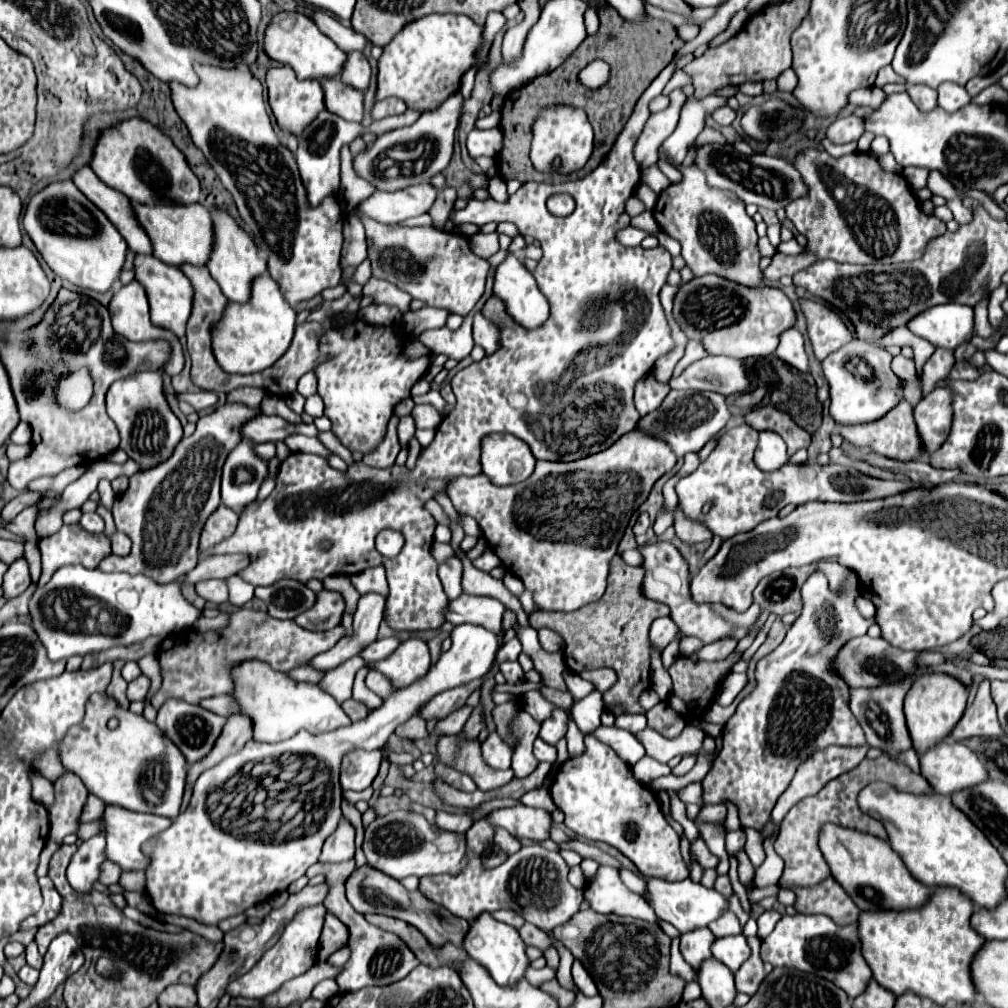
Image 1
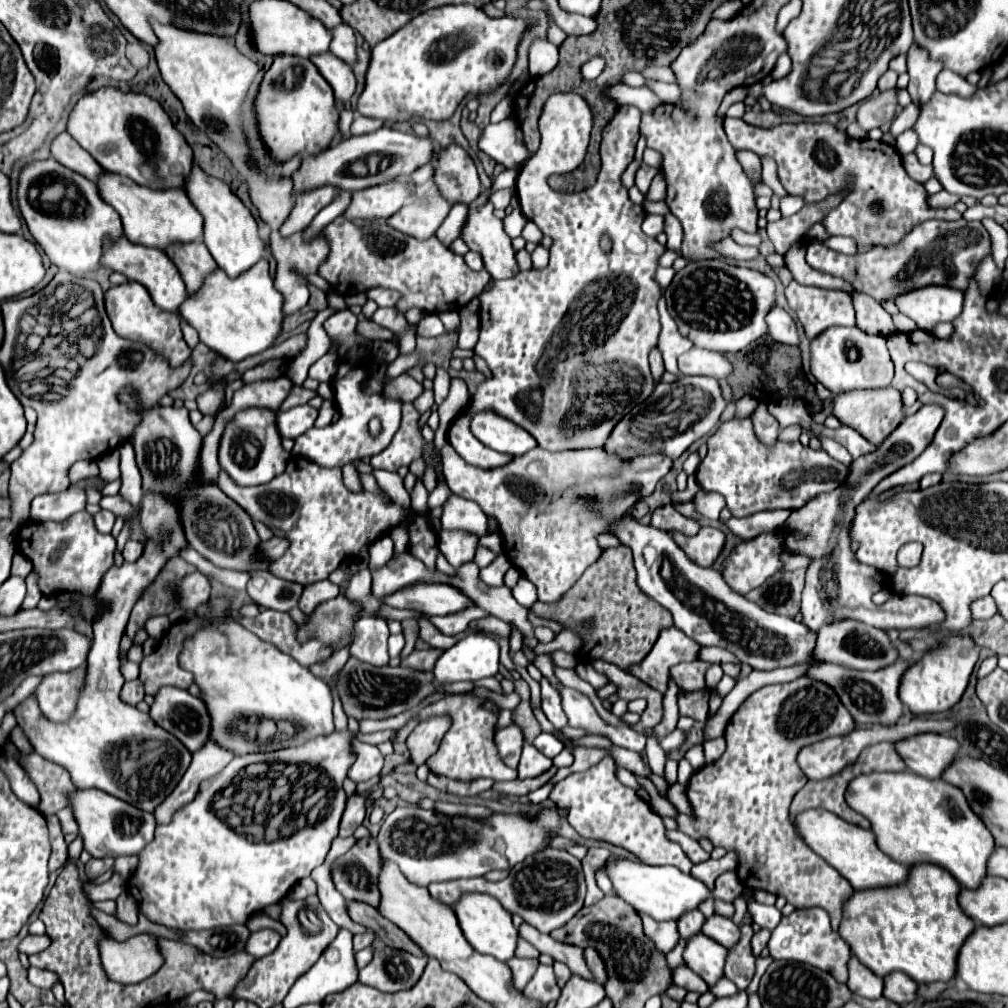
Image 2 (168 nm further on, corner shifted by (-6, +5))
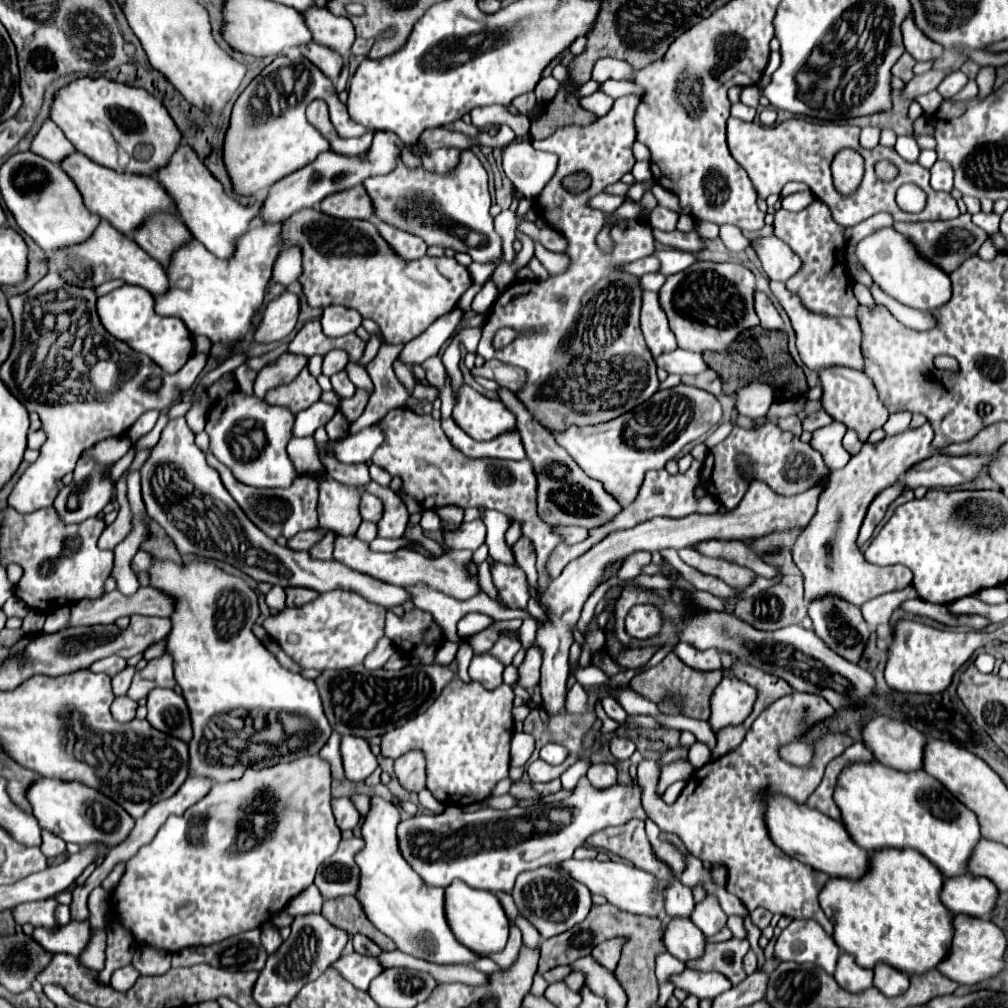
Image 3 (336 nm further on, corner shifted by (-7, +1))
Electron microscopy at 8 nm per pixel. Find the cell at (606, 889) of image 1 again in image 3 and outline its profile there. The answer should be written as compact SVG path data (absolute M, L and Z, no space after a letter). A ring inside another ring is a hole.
M663 952L659 954L657 958L657 980L659 980L659 1006L665 1006L667 1000L673 996L673 982L671 982L671 976L675 974L681 974L685 970L685 964L679 962L675 956L671 956L669 952Z

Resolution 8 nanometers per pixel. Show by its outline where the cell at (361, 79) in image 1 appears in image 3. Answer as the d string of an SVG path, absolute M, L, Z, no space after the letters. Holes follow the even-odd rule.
M311 6L301 14L317 44L329 46L339 54L347 54L351 50L351 44L355 40L355 30L349 18L335 16L327 8L317 8L317 6Z

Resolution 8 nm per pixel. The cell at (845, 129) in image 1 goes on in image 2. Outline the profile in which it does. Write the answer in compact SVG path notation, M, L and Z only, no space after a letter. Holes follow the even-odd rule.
M896 88L864 100L858 108L856 124L868 132L872 128L890 122L894 118L894 110L896 110Z

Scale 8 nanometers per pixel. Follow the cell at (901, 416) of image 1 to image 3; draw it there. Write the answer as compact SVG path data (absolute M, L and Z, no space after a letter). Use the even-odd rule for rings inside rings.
M829 366L819 370L819 382L823 388L823 396L821 396L823 410L833 420L843 422L849 430L855 430L861 442L867 440L867 434L871 434L871 430L881 428L887 422L889 412L879 402L879 396L875 394L875 386L871 386L871 380L861 370L853 370L849 366Z

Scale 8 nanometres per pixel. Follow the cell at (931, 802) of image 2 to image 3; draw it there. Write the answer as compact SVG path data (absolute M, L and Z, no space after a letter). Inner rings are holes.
M853 762L841 770L837 776L833 800L839 806L841 822L849 832L853 842L859 842L863 850L879 850L879 848L913 848L921 852L931 864L935 864L945 876L959 876L967 872L967 858L975 848L979 834L977 818L969 814L969 810L959 804L957 798L947 792L941 782L931 778L925 770L901 772L887 768L879 762Z

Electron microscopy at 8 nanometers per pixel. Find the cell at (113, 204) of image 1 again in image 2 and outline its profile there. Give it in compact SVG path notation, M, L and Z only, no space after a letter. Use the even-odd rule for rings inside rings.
M60 134L52 142L52 156L66 168L82 174L84 178L92 180L94 184L100 180L104 174L104 168L82 148L70 134Z

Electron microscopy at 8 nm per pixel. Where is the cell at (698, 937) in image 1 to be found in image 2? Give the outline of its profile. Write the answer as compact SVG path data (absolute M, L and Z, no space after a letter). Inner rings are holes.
M694 910L690 914L684 914L680 920L678 920L678 932L684 940L690 940L692 936L700 934L702 932L702 926L704 926L706 918L702 916L700 910Z

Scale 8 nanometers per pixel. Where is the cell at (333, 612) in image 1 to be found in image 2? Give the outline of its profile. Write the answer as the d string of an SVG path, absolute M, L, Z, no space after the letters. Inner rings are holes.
M322 580L322 582L314 582L314 584L308 584L302 598L300 598L300 604L298 608L304 612L304 614L312 614L322 602L328 602L332 598L336 598L340 592L338 592L338 586L332 584L330 580Z

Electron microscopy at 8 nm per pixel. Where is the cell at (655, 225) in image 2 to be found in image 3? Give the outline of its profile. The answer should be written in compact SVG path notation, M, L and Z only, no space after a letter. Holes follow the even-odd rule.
M657 206L653 208L651 216L649 216L649 224L653 228L661 228L661 230L675 230L677 226L677 220L679 220L679 214L669 210L669 208L663 208L663 206Z

